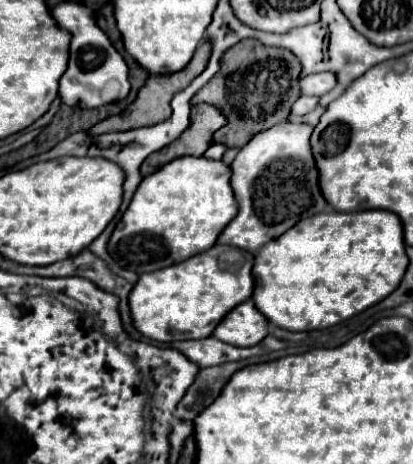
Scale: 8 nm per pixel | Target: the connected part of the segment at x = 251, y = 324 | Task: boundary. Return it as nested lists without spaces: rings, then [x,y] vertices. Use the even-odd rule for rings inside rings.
[[[253,300],[239,304],[213,332],[233,346],[255,346],[269,334],[269,320],[255,308]]]

